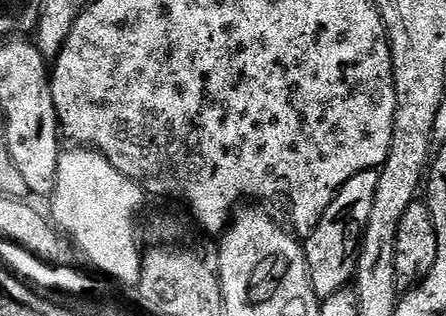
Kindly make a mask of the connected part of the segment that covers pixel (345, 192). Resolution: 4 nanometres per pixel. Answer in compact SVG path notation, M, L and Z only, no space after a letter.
M365 170L352 176L352 180L340 188L332 204L328 204L320 224L316 224L310 237L305 239L308 276L320 300L332 296L332 292L347 289L353 283L354 270L358 267L358 252L362 248L362 234L366 231L368 215L372 212L377 183L378 170Z

